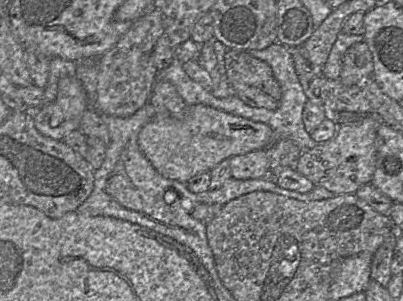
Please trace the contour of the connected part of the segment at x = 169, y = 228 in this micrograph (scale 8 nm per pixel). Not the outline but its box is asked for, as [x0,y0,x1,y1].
[76,101,336,277]

